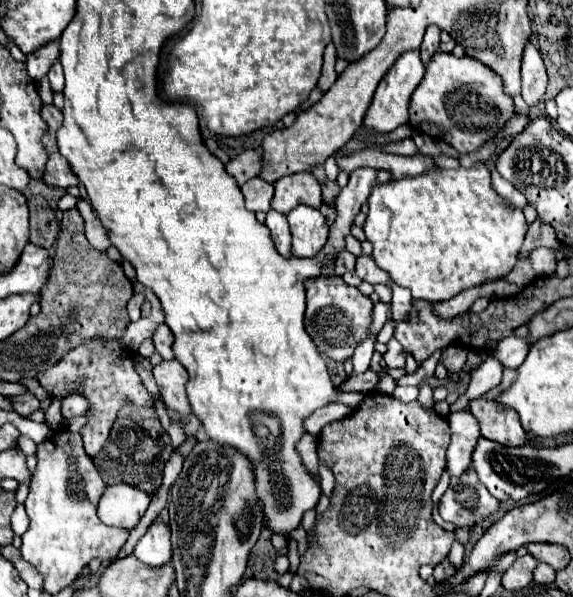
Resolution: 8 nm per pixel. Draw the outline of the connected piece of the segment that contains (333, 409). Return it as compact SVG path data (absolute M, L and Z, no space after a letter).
M332 402L332 404L328 404L328 406L322 406L320 410L316 410L316 412L306 420L306 432L318 436L320 430L322 430L326 424L330 424L330 422L334 422L334 420L340 420L340 418L346 416L350 410L352 410L352 408L350 408L348 404L342 404L342 402Z

